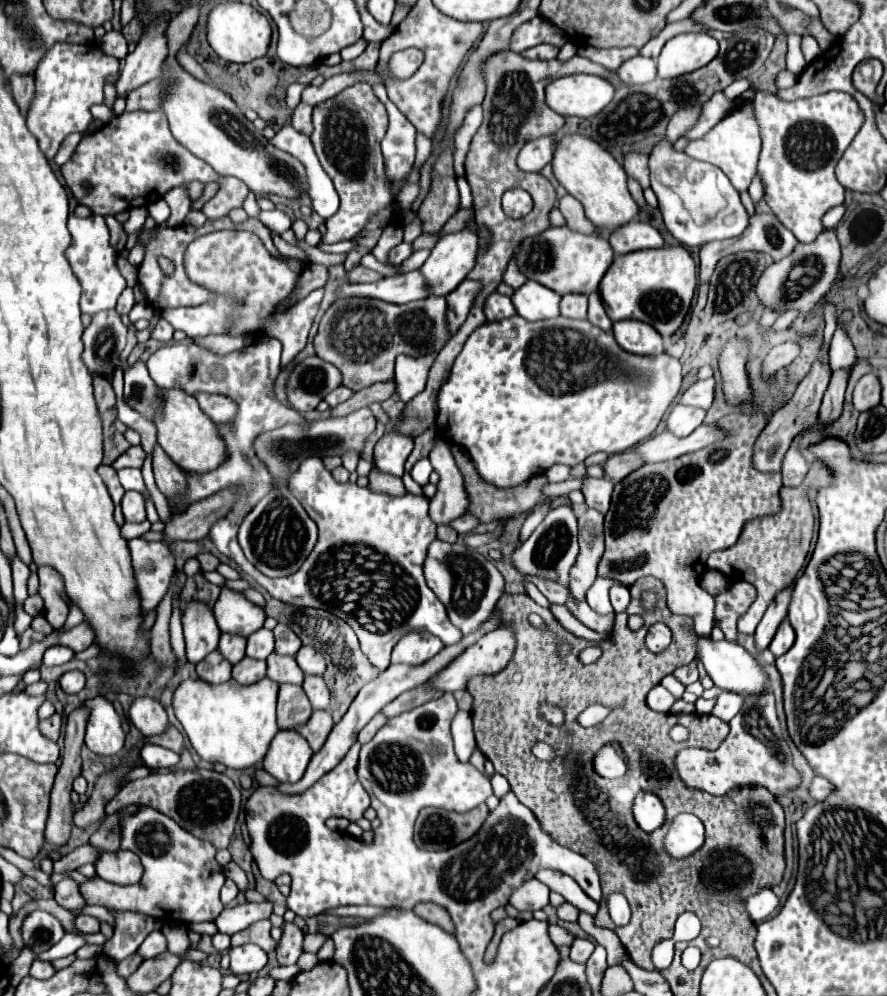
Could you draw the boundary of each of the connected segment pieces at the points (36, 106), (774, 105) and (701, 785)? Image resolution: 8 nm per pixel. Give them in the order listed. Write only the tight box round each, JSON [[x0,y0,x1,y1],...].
[[26,42,120,160],[752,92,864,242],[674,692,800,798]]

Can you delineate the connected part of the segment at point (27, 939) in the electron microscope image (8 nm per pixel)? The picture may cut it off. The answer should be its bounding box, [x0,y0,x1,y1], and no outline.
[22,910,64,954]

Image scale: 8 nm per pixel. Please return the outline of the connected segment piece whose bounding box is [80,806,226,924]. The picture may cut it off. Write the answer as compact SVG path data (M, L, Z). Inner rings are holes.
M144 806L138 810L138 814L124 820L120 846L140 856L144 866L142 879L138 884L120 886L106 884L105 880L95 875L88 882L80 884L80 894L84 894L88 904L184 924L216 920L216 916L222 912L224 906L220 902L220 888L226 876L222 866L216 862L216 848L212 848L208 840L188 834L168 816Z

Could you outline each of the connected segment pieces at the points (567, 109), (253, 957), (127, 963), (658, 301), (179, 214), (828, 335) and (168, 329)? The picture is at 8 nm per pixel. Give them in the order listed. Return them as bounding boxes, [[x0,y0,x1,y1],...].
[[546,74,616,116],[228,944,268,976],[117,952,142,979],[600,244,696,340],[164,186,190,226],[822,304,839,350],[152,320,174,342]]

